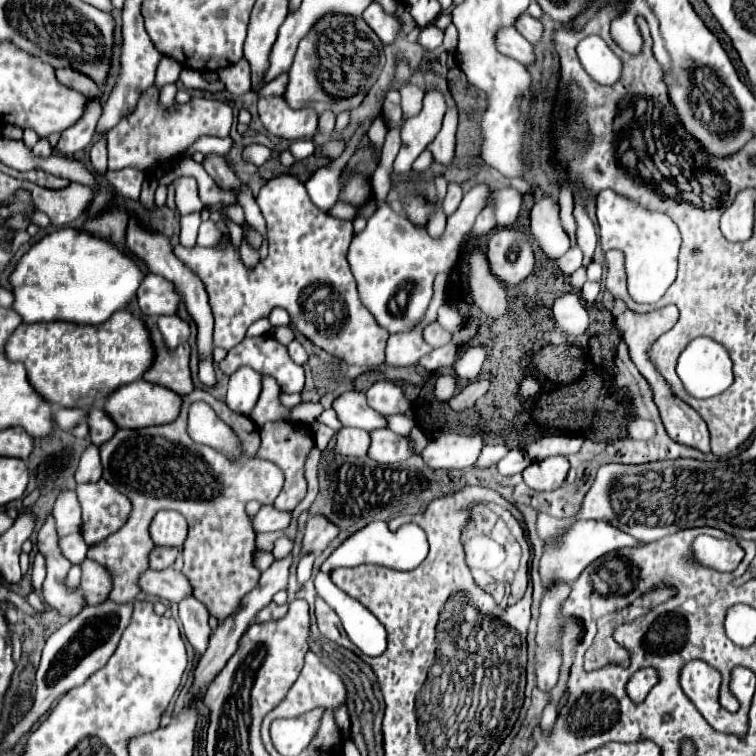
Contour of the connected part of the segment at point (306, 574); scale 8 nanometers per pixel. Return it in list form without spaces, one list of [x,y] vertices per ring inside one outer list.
[[[306,554],[304,558],[300,558],[298,562],[298,568],[296,568],[296,578],[300,584],[306,584],[312,576],[312,562],[314,562],[314,556],[312,554]]]

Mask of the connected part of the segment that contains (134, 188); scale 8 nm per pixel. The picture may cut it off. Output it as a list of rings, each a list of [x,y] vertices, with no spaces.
[[[128,167],[120,171],[107,170],[105,177],[108,183],[123,197],[130,200],[138,200],[138,196],[140,196],[140,186],[142,186],[142,182],[144,182],[144,174],[142,174],[142,172]]]

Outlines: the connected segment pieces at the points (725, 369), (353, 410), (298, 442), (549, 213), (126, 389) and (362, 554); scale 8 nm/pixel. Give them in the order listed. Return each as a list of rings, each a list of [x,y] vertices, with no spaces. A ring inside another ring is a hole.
[[[710,338],[692,340],[680,354],[676,372],[694,398],[716,396],[734,380],[726,348]]]
[[[350,390],[350,392],[340,394],[334,400],[334,412],[342,426],[362,428],[366,432],[372,432],[376,428],[386,428],[384,416],[368,408],[366,394],[362,390]]]
[[[268,422],[268,424],[260,426],[258,432],[260,432],[258,458],[274,462],[284,472],[284,478],[286,478],[282,492],[274,500],[274,508],[282,510],[282,512],[292,512],[302,502],[302,498],[306,496],[304,462],[306,462],[306,456],[308,456],[310,448],[314,446],[312,432],[308,428],[304,428],[304,426],[294,426],[294,424],[288,424],[288,422]]]
[[[550,198],[541,199],[530,210],[530,232],[548,260],[560,258],[570,248],[570,238],[562,228],[559,211],[559,204]]]
[[[136,380],[132,384],[120,386],[116,392],[112,392],[104,402],[104,412],[112,418],[112,422],[118,428],[146,428],[156,426],[162,422],[170,422],[170,418],[178,416],[180,410],[180,396],[164,386],[154,386],[146,380]]]
[[[372,522],[370,526],[364,526],[358,534],[352,534],[346,542],[342,542],[332,556],[322,564],[324,572],[332,572],[342,566],[358,566],[358,564],[382,564],[390,566],[394,570],[412,570],[416,568],[428,554],[428,542],[426,534],[420,526],[404,524],[398,528],[398,532],[390,532],[386,522]]]

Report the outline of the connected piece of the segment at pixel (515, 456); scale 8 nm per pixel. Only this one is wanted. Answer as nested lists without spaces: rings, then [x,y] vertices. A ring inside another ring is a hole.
[[[510,450],[502,460],[498,460],[496,464],[496,472],[500,476],[512,476],[512,474],[520,474],[532,460],[528,458],[526,452],[522,450]]]

